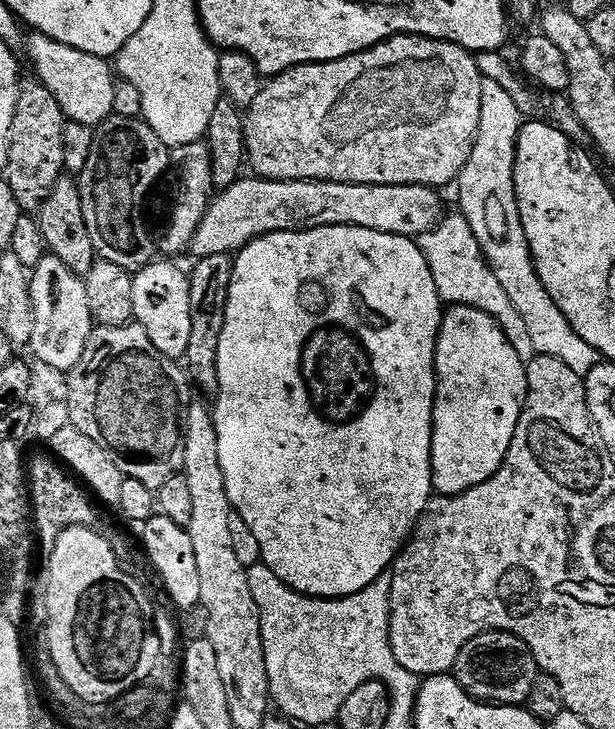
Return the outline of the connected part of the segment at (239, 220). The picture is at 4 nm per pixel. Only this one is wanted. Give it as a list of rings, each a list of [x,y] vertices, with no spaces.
[[[249,176],[238,179],[228,188],[219,191],[209,203],[202,222],[192,239],[191,255],[200,259],[211,254],[231,255],[250,241],[276,232],[304,231],[322,226],[362,226],[366,230],[378,230],[382,234],[418,238],[431,232],[440,223],[446,209],[440,205],[441,193],[421,184],[406,186],[378,186],[377,184],[347,184],[333,180],[266,180]]]

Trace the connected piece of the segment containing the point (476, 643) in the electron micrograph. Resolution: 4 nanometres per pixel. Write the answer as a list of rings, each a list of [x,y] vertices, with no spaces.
[[[483,632],[478,638],[466,642],[456,659],[454,675],[456,681],[466,690],[468,696],[485,704],[497,706],[524,706],[530,698],[530,689],[534,687],[534,678],[538,674],[536,659],[530,649],[508,632]]]

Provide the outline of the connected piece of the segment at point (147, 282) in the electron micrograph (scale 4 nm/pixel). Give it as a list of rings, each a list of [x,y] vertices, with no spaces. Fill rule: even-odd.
[[[154,260],[133,275],[133,319],[146,330],[150,342],[160,354],[171,361],[183,359],[186,348],[190,344],[190,280],[191,277],[176,268],[173,261]]]

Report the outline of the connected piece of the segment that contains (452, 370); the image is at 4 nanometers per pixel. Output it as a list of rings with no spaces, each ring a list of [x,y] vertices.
[[[465,304],[449,307],[444,313],[444,321],[440,327],[438,342],[436,343],[436,397],[432,403],[432,486],[439,495],[457,496],[462,494],[466,490],[486,482],[500,469],[506,454],[510,450],[510,442],[514,438],[518,418],[524,412],[524,403],[527,397],[528,369],[526,361],[518,358],[514,346],[510,346],[510,338],[506,338],[506,334],[502,330],[502,326],[498,326],[498,322],[494,322],[494,318],[490,318],[490,314],[486,314],[482,310],[474,310]]]

